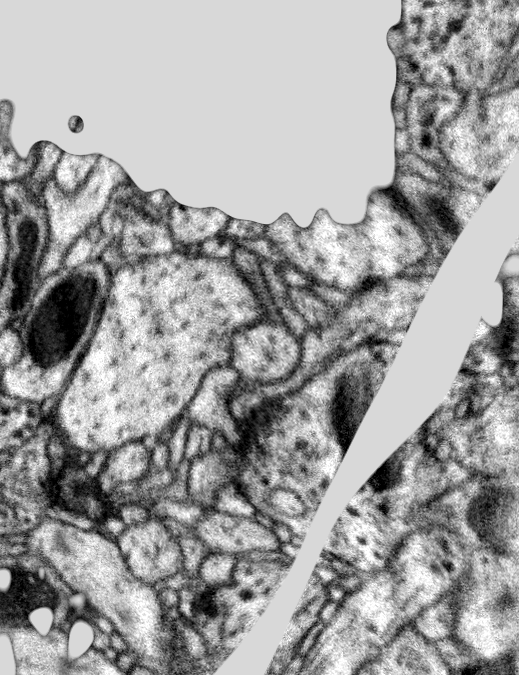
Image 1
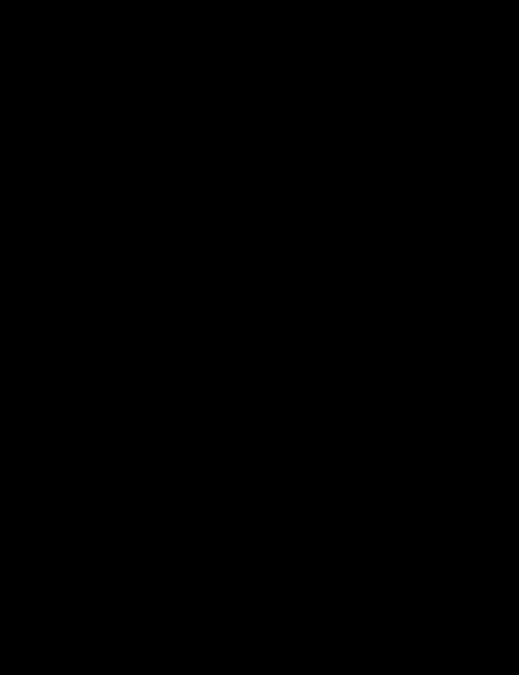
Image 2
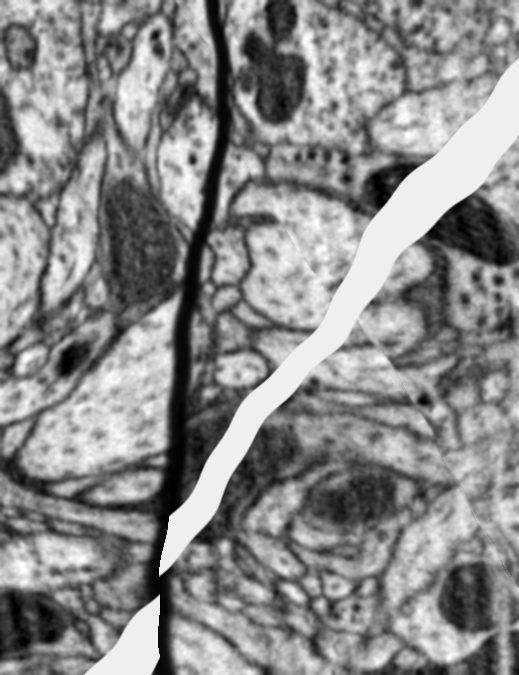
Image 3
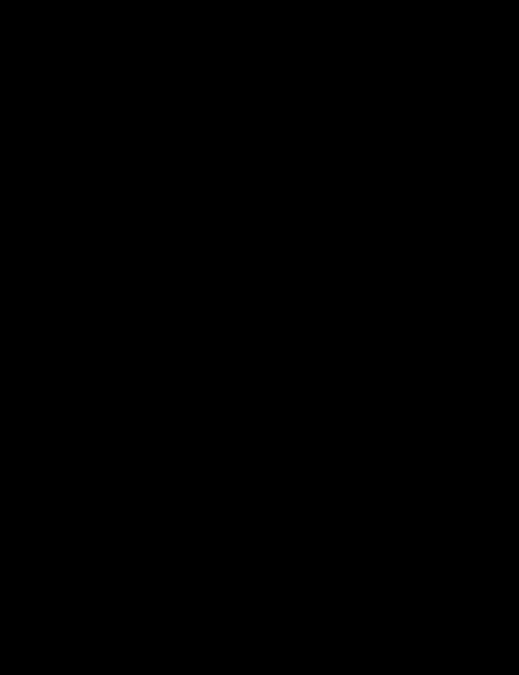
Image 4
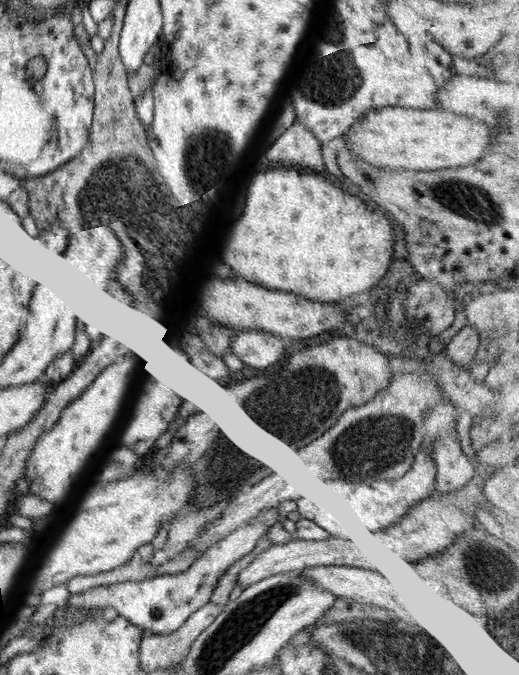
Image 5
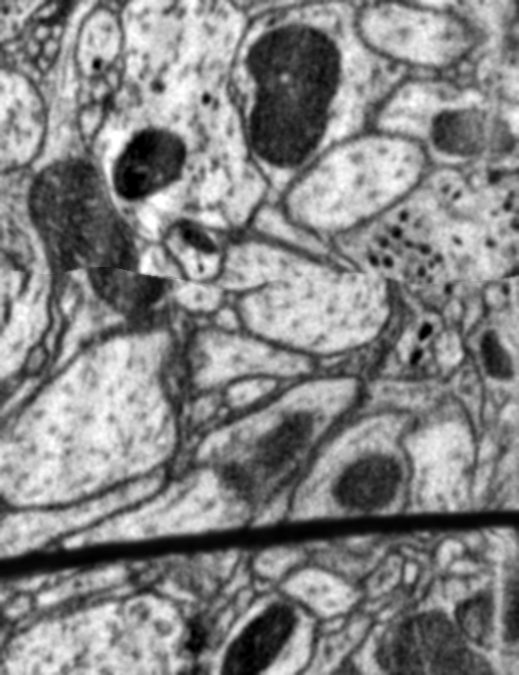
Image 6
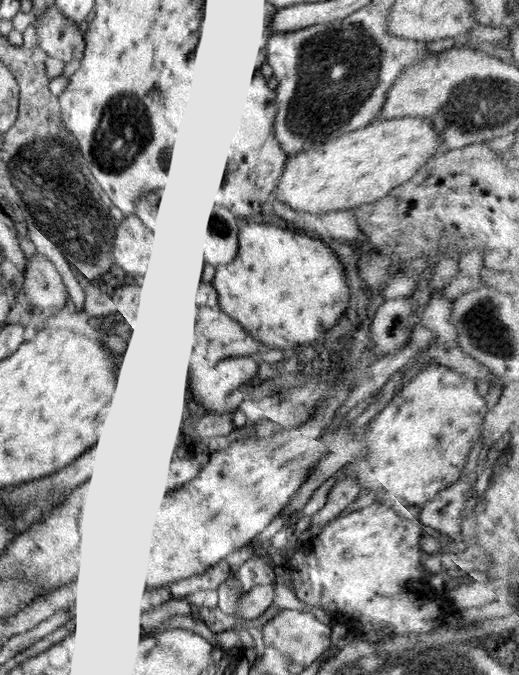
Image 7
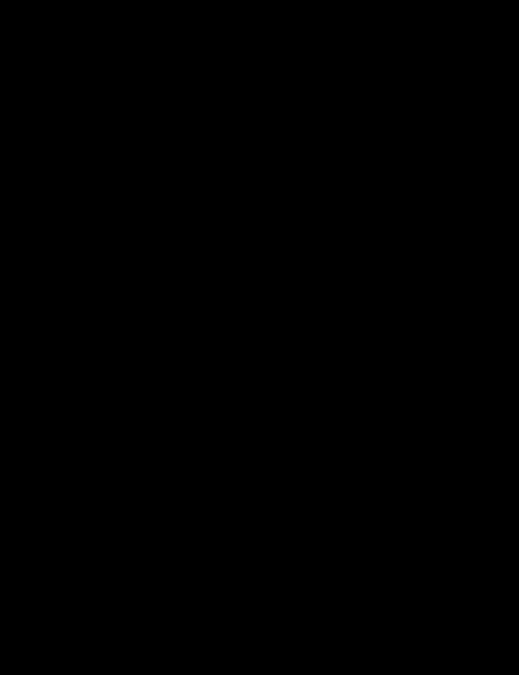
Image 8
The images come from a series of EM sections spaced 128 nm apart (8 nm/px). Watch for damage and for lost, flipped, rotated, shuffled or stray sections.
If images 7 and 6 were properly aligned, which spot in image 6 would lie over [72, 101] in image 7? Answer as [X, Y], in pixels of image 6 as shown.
[95, 132]

